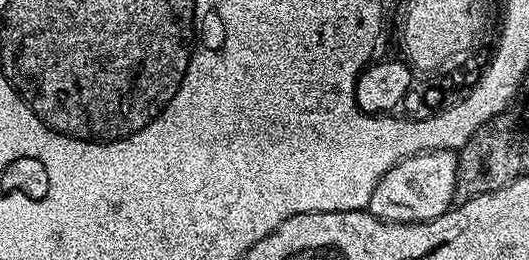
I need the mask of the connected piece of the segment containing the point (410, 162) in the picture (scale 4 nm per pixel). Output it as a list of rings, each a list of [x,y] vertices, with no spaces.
[[[438,148],[434,152],[418,152],[414,156],[404,158],[392,170],[378,180],[376,190],[372,190],[369,211],[376,218],[388,224],[419,224],[425,220],[440,218],[454,204],[454,191],[458,181],[458,157],[451,149]]]

